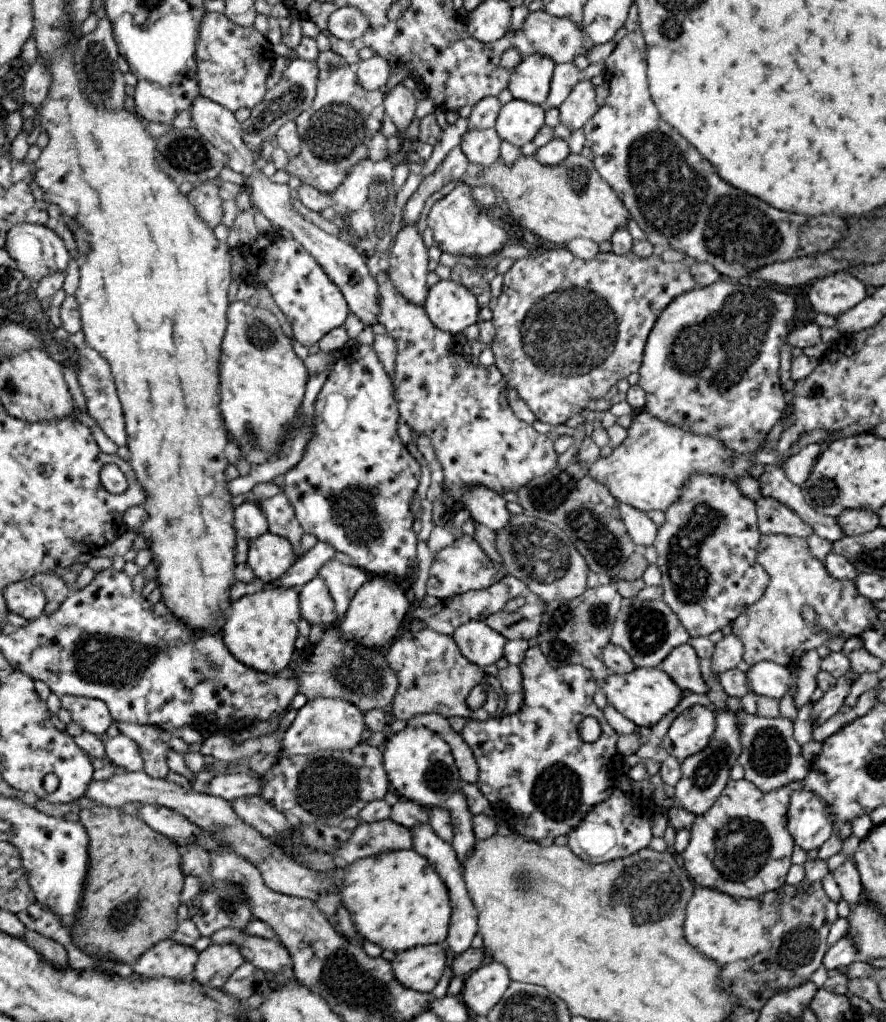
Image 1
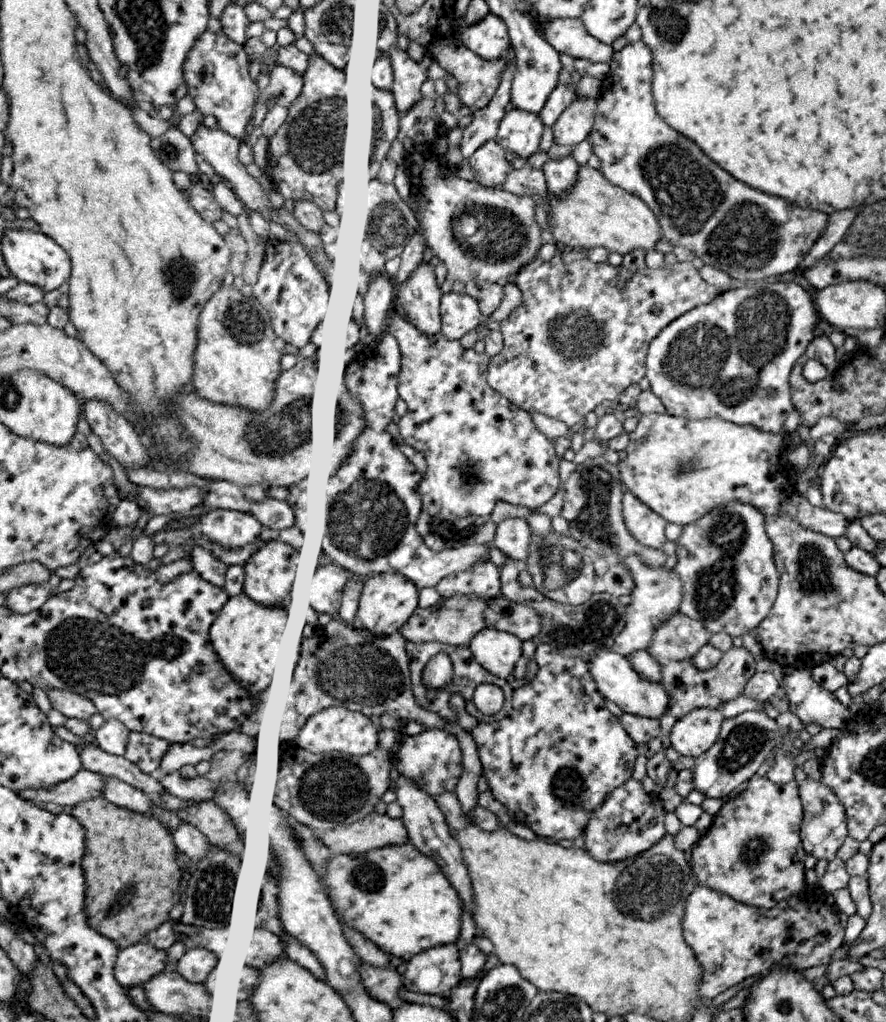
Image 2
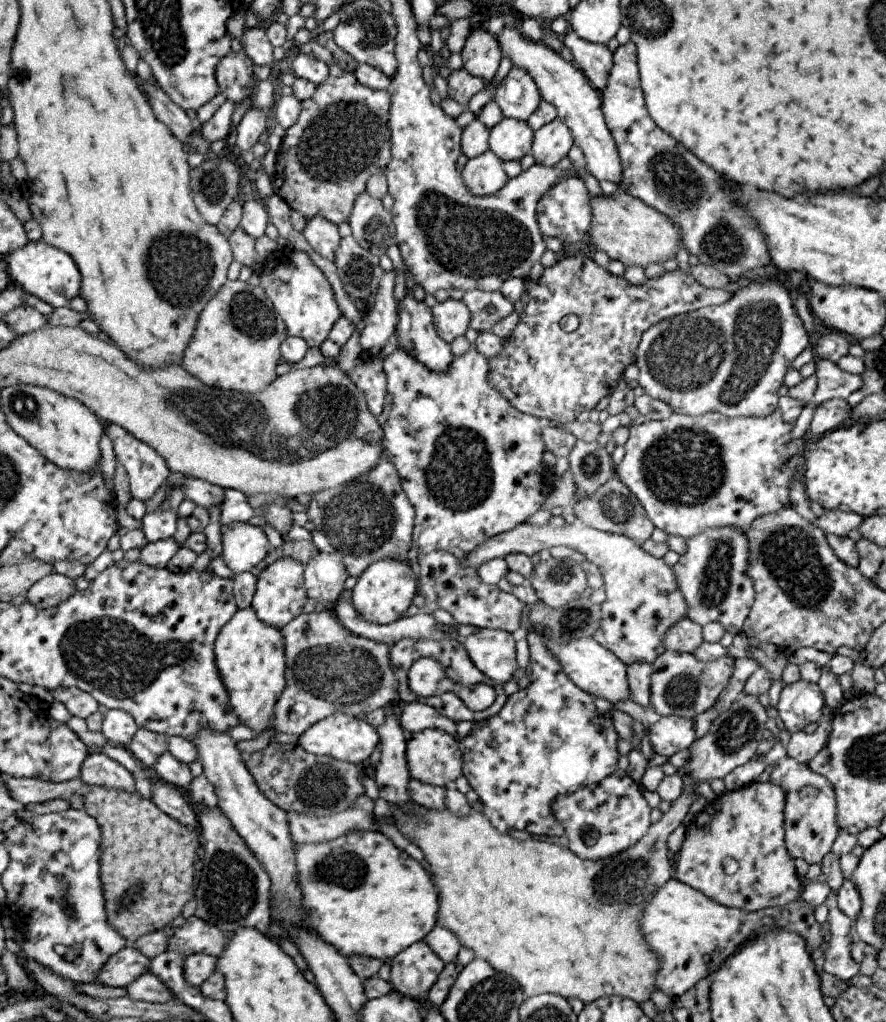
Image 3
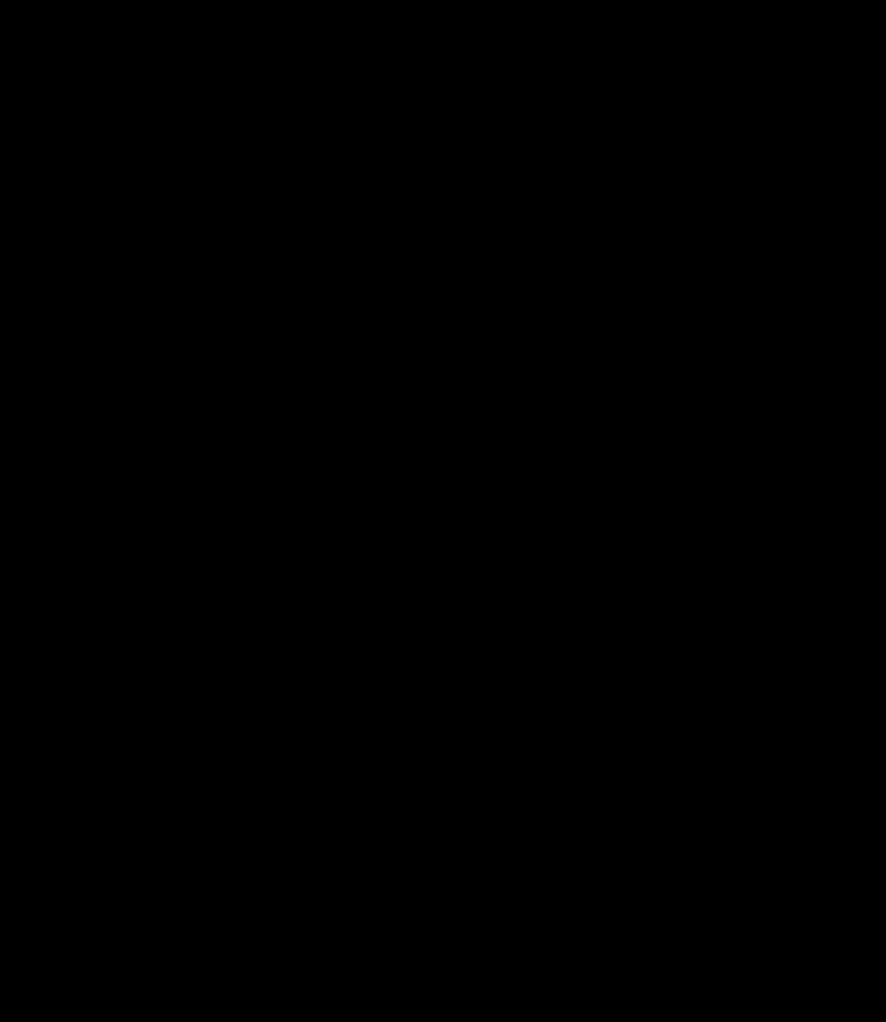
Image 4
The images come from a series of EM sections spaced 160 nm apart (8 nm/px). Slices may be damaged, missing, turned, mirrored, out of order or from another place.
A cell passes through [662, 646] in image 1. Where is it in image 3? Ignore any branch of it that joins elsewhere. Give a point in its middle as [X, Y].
[685, 635]

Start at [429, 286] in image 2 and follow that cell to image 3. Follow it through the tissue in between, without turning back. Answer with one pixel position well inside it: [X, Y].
[416, 336]

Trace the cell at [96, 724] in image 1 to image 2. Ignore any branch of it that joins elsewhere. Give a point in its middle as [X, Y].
[75, 706]

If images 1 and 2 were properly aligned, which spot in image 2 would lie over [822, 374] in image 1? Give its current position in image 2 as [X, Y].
[831, 375]

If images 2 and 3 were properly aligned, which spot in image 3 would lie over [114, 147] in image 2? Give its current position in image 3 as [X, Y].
[133, 150]

